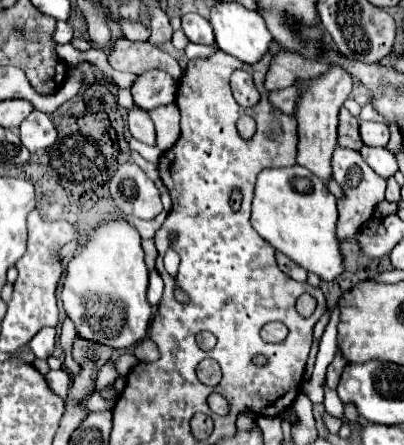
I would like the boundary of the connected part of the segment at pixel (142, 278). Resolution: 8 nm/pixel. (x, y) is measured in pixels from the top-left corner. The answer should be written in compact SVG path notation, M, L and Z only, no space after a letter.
M122 219L108 221L108 223L102 223L90 235L88 243L82 247L78 257L74 257L68 263L66 281L64 281L64 289L62 289L62 303L64 303L68 317L72 317L72 321L76 323L78 335L82 335L84 339L90 339L94 343L110 345L114 349L128 349L128 347L140 343L142 339L146 339L146 335L148 335L152 305L148 303L146 289L148 289L148 269L144 263L144 251L140 247L138 231Z

